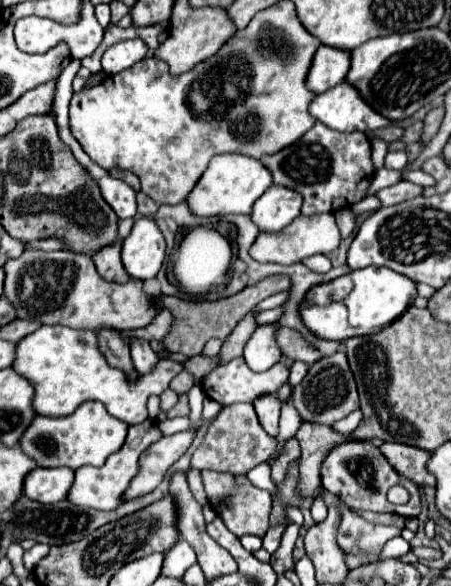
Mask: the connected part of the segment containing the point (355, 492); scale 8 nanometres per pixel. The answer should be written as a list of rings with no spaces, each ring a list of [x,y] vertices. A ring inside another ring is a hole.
[[[341,442],[335,444],[331,448],[331,452],[325,456],[323,464],[321,464],[321,480],[323,486],[341,496],[345,500],[347,506],[351,506],[353,510],[371,510],[371,512],[393,512],[393,514],[401,514],[405,518],[409,516],[417,516],[421,512],[421,498],[419,498],[419,488],[413,482],[407,482],[405,478],[399,478],[399,474],[395,474],[395,470],[391,470],[391,466],[387,464],[387,460],[383,460],[383,454],[379,454],[379,448],[365,444],[365,442]],[[395,484],[405,486],[411,494],[409,502],[403,506],[395,506],[387,500],[387,490]]]

